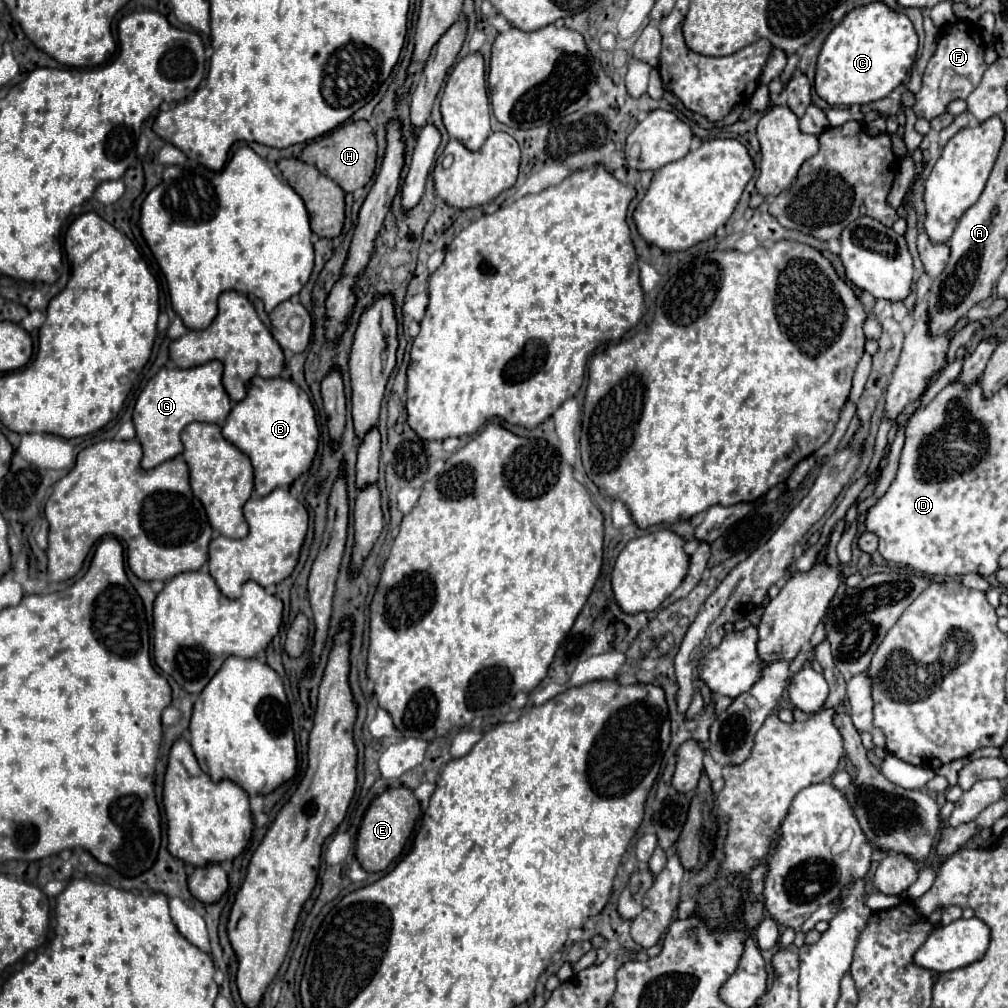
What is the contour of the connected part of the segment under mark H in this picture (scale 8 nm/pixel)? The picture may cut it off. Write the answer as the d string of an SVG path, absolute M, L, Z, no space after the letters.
M354 121L354 123L344 123L342 127L334 129L330 135L324 135L322 139L316 139L308 143L300 155L300 159L308 165L314 165L322 175L330 177L336 181L342 191L352 193L364 185L374 175L376 167L376 137L368 121Z

